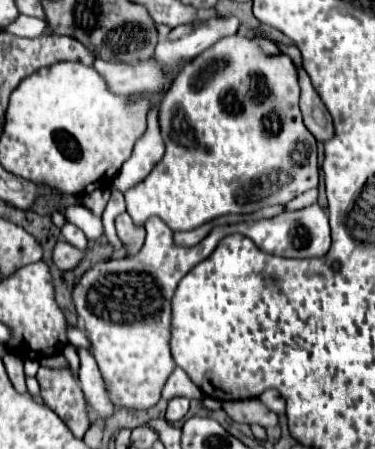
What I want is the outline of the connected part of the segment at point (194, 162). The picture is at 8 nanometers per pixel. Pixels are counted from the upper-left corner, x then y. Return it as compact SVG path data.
M255 36L251 38L267 56L261 56L261 52L257 52L257 48L253 48L253 44L249 44L249 38L225 38L219 40L211 50L205 50L203 54L199 54L193 64L189 68L185 68L185 72L181 72L181 80L177 80L177 84L173 84L173 92L167 92L161 104L161 134L165 138L165 156L163 160L151 170L151 174L139 182L137 186L133 186L131 190L125 192L125 202L127 202L127 212L133 218L135 224L145 224L145 220L149 216L159 216L173 232L185 232L185 230L195 230L201 224L215 220L219 216L225 214L249 214L255 210L261 210L265 206L273 206L273 204L285 204L289 200L293 200L295 196L315 188L319 184L319 170L317 170L317 140L311 136L311 132L305 128L303 120L301 120L301 112L297 106L299 100L299 84L297 84L297 74L295 74L295 66L289 60L289 56L281 56L281 50L277 48L275 42L271 42L269 38L263 36Z

